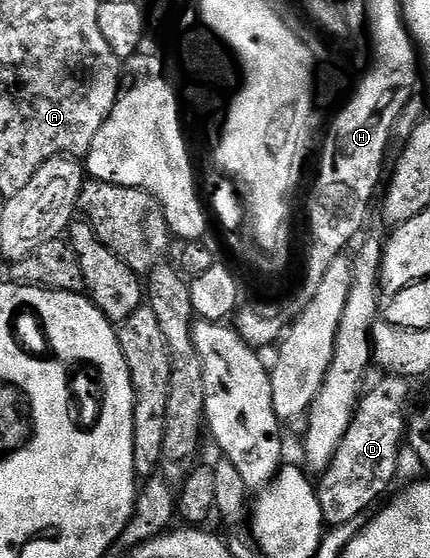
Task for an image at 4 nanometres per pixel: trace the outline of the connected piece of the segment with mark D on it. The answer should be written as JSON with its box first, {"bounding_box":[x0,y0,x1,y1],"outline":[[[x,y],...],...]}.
{"bounding_box":[317,375,412,526],"outline":[[[387,375],[384,376],[381,383],[370,386],[360,396],[353,419],[349,423],[349,431],[345,431],[345,439],[341,439],[341,443],[337,447],[337,455],[333,455],[329,467],[317,481],[321,515],[328,526],[349,523],[353,519],[366,514],[366,509],[391,484],[396,484],[395,472],[397,471],[398,451],[405,444],[405,434],[409,424],[409,410],[412,408],[411,385],[412,382],[408,378]]]}

